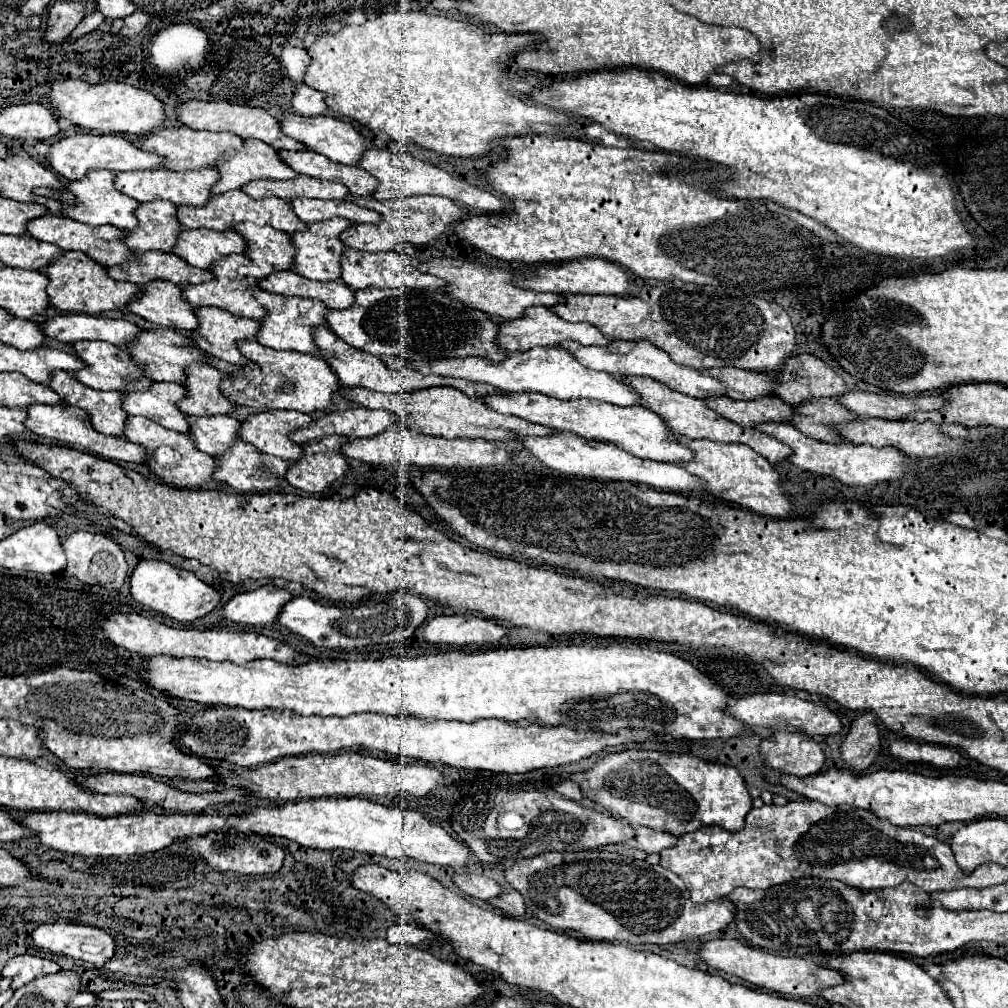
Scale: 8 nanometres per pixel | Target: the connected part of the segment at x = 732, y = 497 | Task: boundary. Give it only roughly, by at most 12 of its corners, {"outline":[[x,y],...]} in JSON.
{"outline":[[691,439],[683,467],[713,497],[791,515],[777,471],[739,443]]}

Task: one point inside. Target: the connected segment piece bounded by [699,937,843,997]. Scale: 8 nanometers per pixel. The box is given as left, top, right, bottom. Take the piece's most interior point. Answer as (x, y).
(793, 976)

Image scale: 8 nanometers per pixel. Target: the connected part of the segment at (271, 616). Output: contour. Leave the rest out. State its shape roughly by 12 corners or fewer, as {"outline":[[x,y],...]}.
{"outline":[[275,585],[235,595],[223,617],[267,625],[279,617],[289,591]]}

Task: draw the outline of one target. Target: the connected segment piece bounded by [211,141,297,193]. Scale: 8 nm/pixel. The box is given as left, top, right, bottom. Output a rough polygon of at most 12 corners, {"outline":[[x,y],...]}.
{"outline":[[243,141],[213,165],[213,193],[241,189],[253,179],[293,179],[277,151]]}

